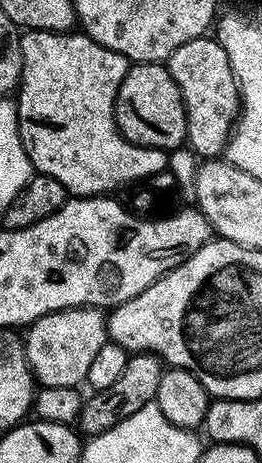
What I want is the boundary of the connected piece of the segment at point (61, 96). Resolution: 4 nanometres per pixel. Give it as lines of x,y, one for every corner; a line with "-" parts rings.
28,30
22,36
23,77
17,88
19,136
32,168
38,174
61,181
67,192
75,197
110,196
126,183
142,184
154,174
168,170
169,155
160,147
131,143
115,124
115,98
129,61
121,53
113,53
113,49
105,49
86,33
75,34

